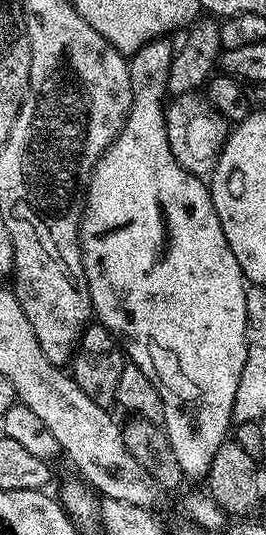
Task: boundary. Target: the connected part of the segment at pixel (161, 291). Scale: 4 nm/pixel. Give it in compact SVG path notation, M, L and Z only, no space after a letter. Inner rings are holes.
M151 43L136 51L128 61L130 67L130 82L132 83L132 103L130 113L126 117L124 127L118 133L114 142L106 148L94 174L90 180L90 189L86 193L86 209L82 213L82 262L84 275L90 292L90 308L97 324L102 325L118 338L123 354L129 364L140 367L148 379L160 391L160 399L164 403L164 430L171 441L176 460L180 463L180 471L186 479L205 478L208 467L212 467L212 455L216 455L216 447L227 440L232 429L234 416L232 403L236 403L236 387L240 387L240 375L244 372L246 358L246 290L248 282L240 271L240 263L236 263L236 255L232 255L232 247L228 247L228 239L224 239L224 231L220 227L220 219L216 215L216 207L210 198L207 182L201 177L192 175L176 163L172 151L168 147L166 134L166 104L168 101L167 85L169 83L170 61L174 57L175 46L162 45L166 43Z

